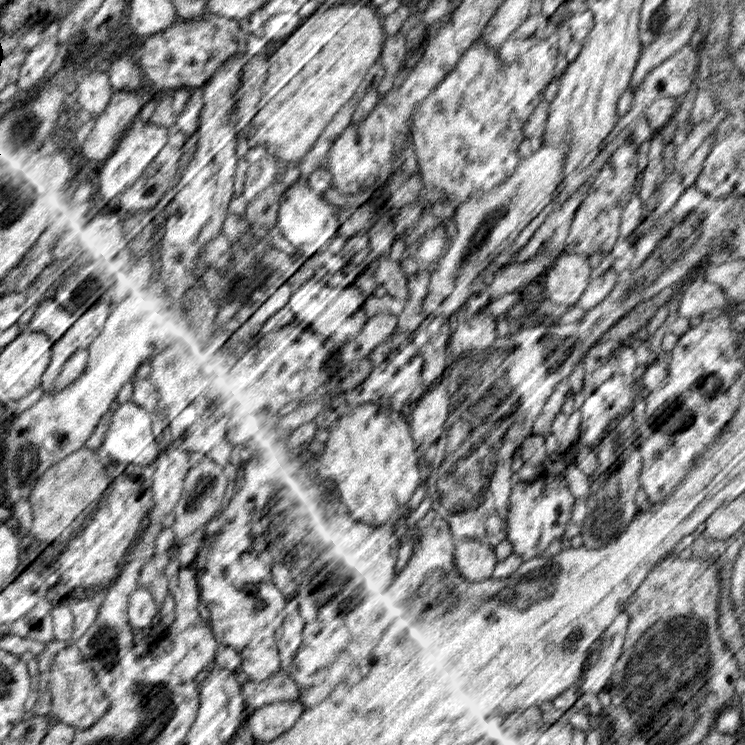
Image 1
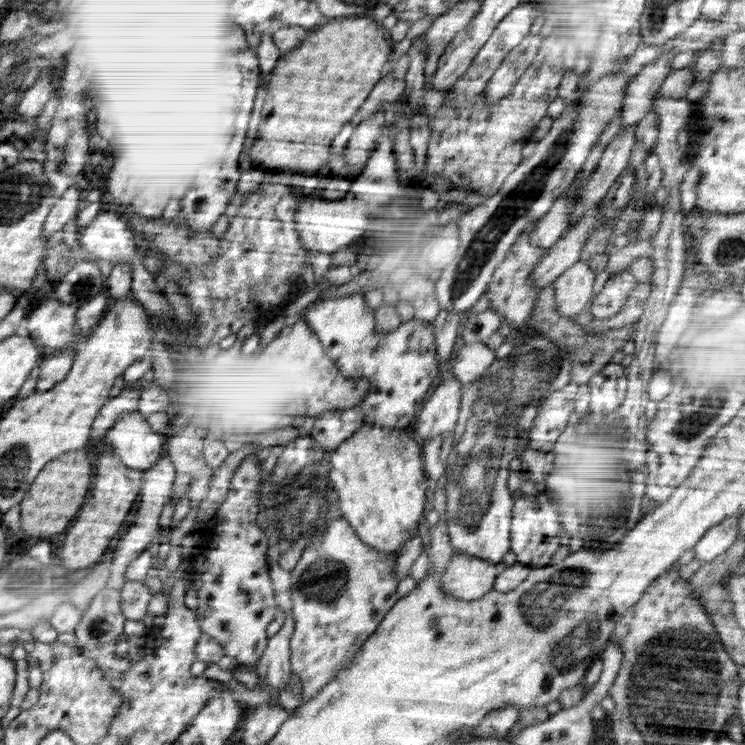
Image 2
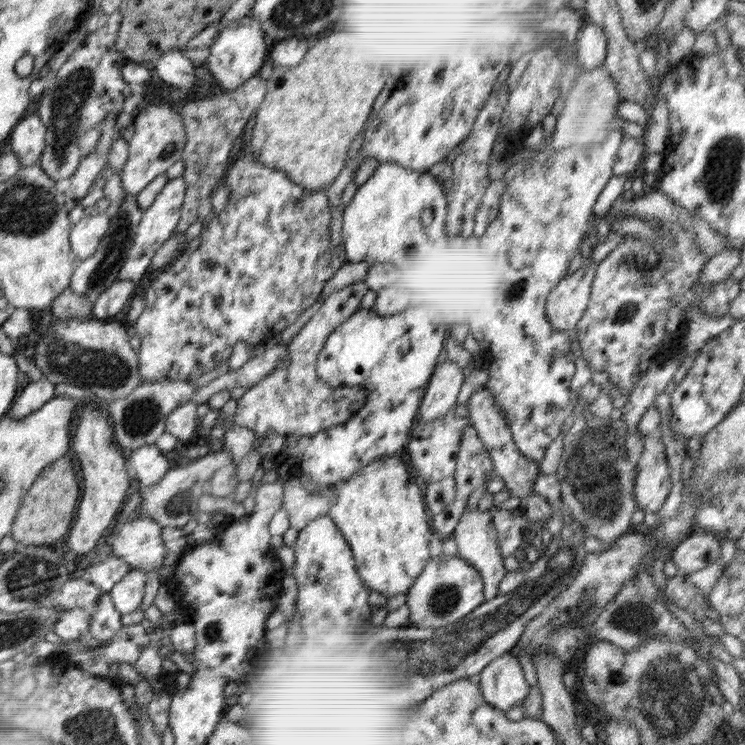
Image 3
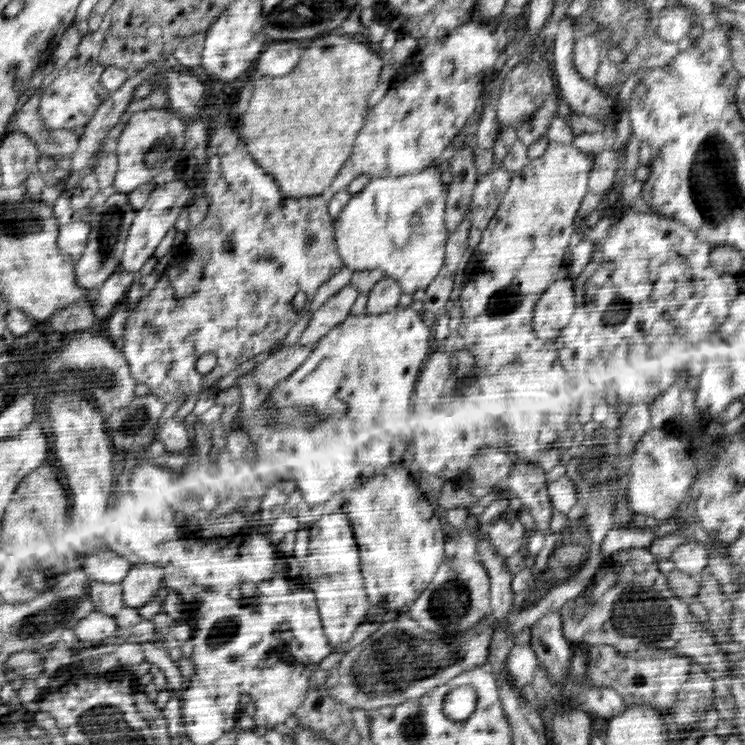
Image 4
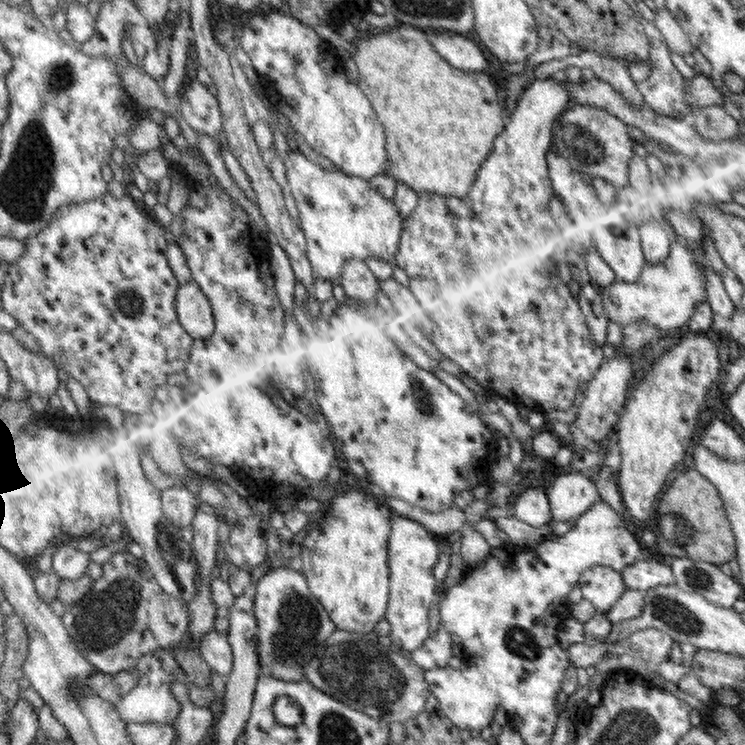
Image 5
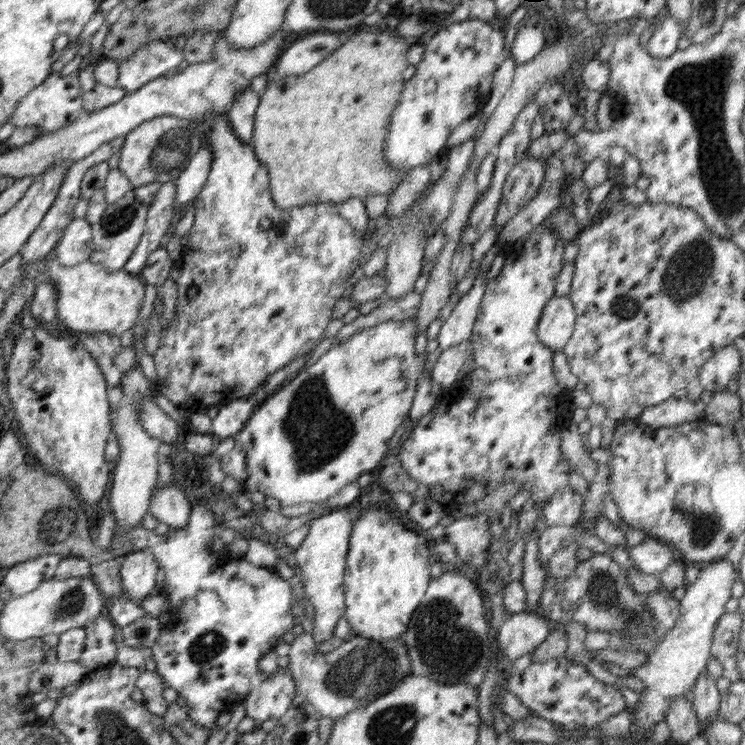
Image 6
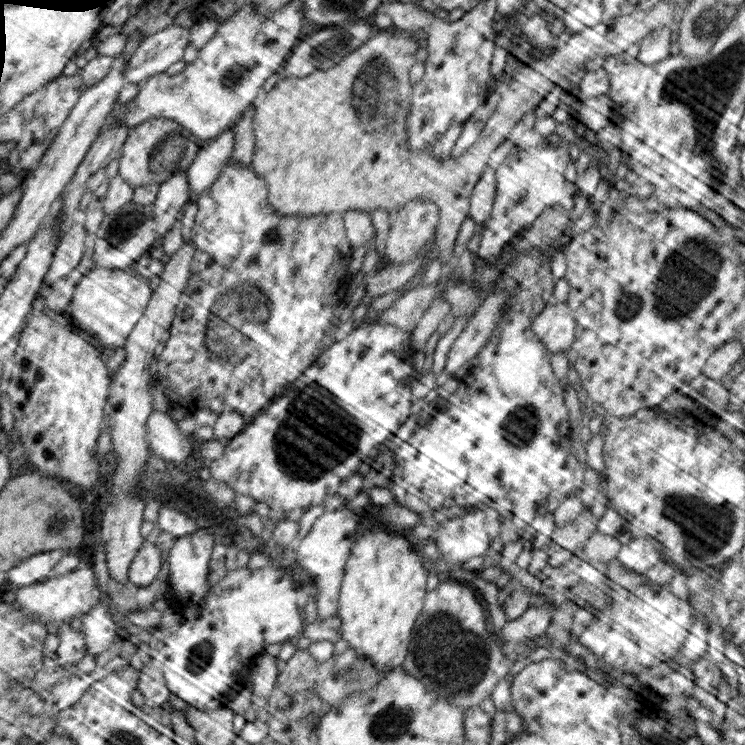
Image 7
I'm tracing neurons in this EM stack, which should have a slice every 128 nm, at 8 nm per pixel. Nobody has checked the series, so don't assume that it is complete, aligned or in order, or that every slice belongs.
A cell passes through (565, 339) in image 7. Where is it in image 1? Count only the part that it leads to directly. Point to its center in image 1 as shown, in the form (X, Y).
(565, 282)

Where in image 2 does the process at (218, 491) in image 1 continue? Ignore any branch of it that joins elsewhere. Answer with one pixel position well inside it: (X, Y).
(186, 450)

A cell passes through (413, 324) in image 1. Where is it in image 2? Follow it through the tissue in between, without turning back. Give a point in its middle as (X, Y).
(418, 289)

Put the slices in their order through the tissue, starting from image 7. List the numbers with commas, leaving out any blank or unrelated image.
7, 6, 5, 4, 3, 2, 1

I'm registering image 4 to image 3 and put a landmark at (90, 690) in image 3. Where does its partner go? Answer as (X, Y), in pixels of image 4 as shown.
(100, 687)

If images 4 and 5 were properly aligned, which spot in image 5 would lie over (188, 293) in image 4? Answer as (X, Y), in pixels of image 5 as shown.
(536, 294)

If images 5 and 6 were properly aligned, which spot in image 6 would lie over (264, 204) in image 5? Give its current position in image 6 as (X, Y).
(489, 208)

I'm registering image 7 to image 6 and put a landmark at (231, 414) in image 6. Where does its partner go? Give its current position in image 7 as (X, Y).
(231, 414)

